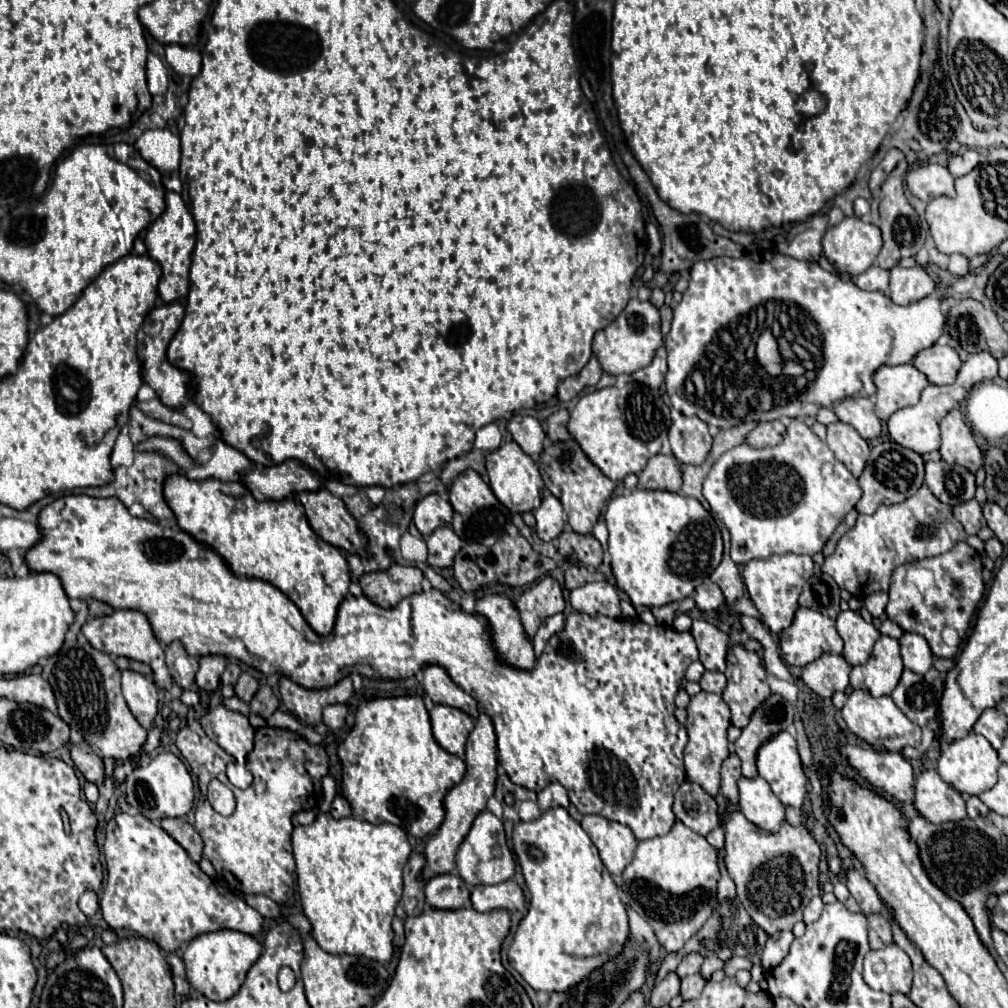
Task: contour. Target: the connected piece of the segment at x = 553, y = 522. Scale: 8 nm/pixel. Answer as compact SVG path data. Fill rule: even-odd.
M546 494L542 498L542 504L540 508L534 510L534 516L536 516L536 534L540 540L544 542L550 542L554 538L560 536L562 528L564 528L564 522L566 522L566 516L564 516L564 510L560 506L560 500L552 494Z

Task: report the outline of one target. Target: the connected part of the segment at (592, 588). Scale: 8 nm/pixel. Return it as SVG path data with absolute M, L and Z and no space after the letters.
M592 582L582 588L576 588L570 592L570 604L574 610L584 612L588 616L608 616L608 618L620 618L621 608L618 600L618 592L612 584L604 582Z

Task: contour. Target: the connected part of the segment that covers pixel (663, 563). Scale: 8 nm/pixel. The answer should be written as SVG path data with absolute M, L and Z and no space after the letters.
M632 490L630 494L614 496L606 508L608 526L608 552L612 556L612 574L622 592L630 596L634 606L664 606L692 596L712 572L712 564L720 558L722 536L714 518L704 510L696 498L680 496L662 490Z

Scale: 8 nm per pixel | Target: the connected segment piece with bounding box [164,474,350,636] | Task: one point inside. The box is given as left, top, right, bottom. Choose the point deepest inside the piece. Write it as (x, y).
(273, 541)

